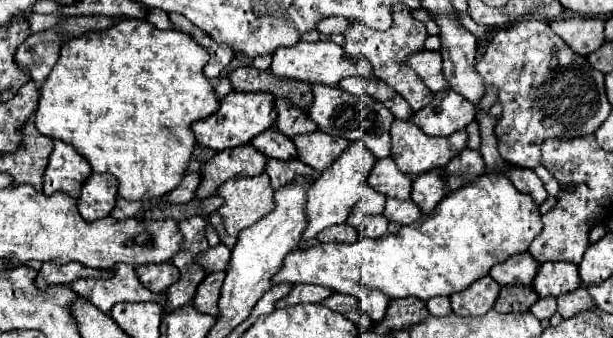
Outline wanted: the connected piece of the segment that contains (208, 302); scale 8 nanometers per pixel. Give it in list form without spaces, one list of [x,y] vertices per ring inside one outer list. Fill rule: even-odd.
[[[212,273],[212,275],[206,275],[202,279],[202,283],[198,285],[196,297],[192,301],[192,305],[200,313],[206,313],[206,315],[212,315],[212,317],[218,315],[218,305],[216,303],[218,303],[218,297],[220,297],[222,281],[224,281],[224,273]]]

